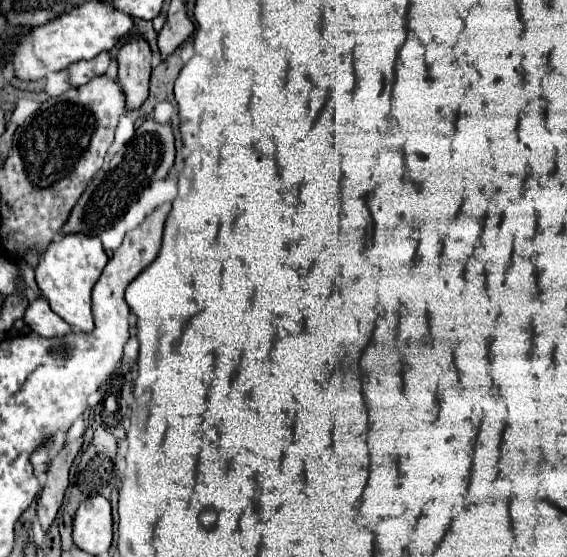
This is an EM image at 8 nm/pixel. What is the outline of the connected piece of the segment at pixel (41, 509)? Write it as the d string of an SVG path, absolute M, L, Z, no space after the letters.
M82 438L72 440L48 462L48 470L46 470L48 480L38 496L38 522L46 534L62 504L64 492L68 488L68 472L70 472L70 466L72 466L76 454L82 448L82 442L84 442Z

